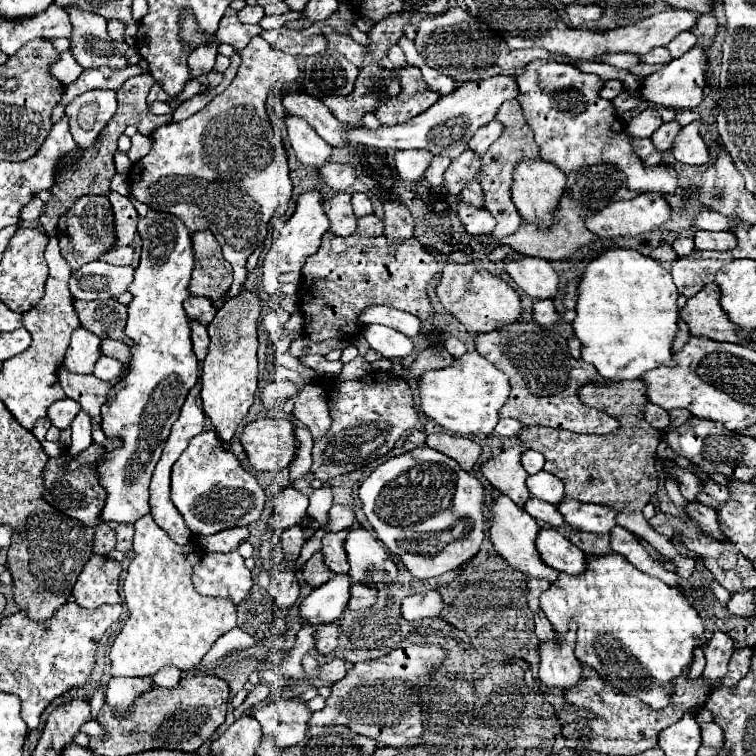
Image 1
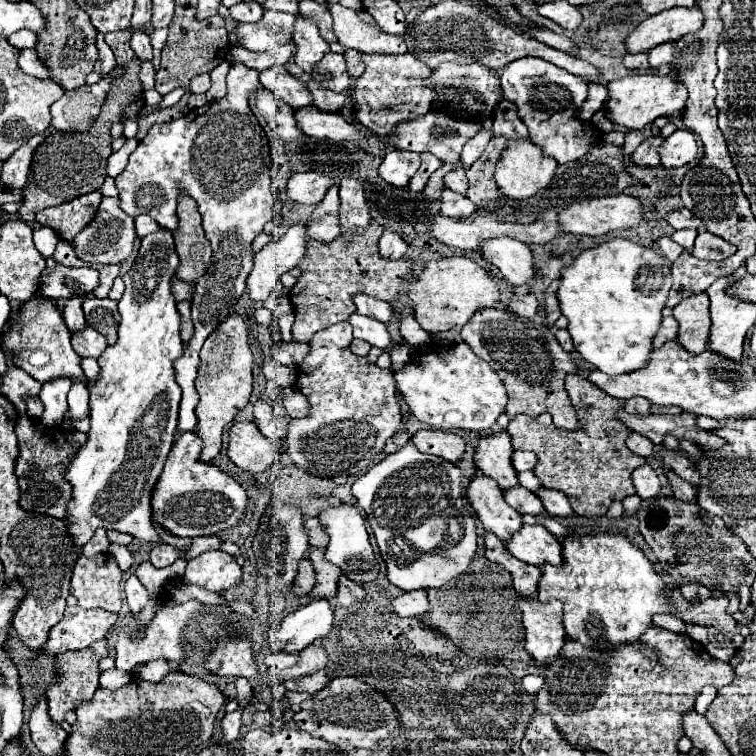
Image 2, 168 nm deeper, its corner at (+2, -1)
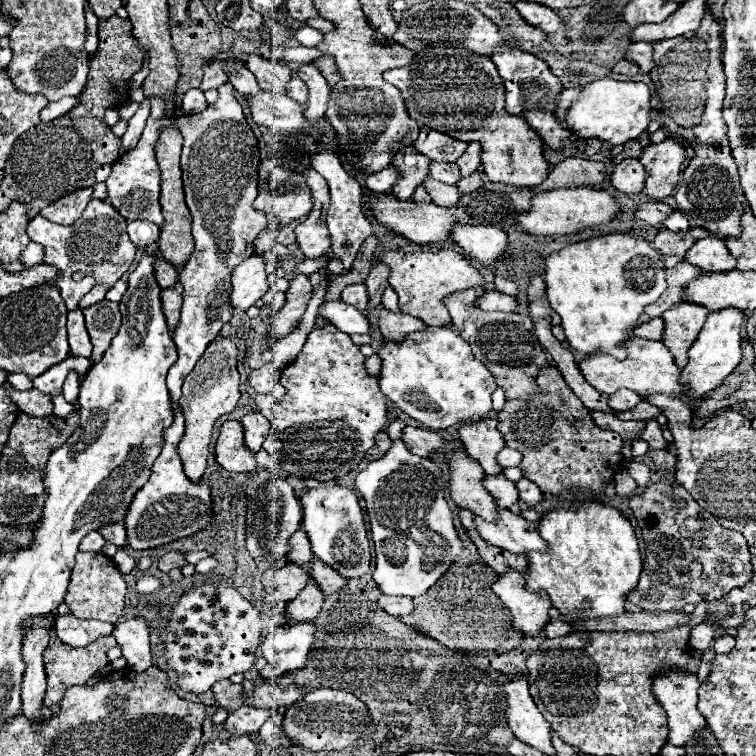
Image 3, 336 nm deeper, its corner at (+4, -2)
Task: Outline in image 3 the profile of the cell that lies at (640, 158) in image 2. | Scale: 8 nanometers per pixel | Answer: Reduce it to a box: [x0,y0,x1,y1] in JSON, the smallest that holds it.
[610,158,646,194]

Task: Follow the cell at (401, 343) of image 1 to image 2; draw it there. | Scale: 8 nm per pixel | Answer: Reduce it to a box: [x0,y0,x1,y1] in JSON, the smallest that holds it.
[348,311,394,351]

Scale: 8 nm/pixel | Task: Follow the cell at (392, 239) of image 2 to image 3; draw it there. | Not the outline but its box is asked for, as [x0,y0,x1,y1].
[366,264,390,308]

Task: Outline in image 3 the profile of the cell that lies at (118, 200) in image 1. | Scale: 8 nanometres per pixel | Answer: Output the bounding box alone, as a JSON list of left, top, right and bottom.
[28,200,136,310]

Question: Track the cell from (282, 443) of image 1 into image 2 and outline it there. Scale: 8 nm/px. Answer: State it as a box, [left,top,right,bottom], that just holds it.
[228,423,278,473]

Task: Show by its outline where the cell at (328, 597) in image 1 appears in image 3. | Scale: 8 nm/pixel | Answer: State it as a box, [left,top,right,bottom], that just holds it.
[260,622,316,682]

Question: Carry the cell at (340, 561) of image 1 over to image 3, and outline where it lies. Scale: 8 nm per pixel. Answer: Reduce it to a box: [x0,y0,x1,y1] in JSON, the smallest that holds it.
[286,576,324,622]

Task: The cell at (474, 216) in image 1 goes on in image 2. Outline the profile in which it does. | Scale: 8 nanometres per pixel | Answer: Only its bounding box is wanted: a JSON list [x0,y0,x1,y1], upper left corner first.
[440,189,476,217]

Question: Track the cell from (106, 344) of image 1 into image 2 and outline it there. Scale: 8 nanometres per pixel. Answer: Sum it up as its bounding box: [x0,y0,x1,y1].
[72,325,108,359]

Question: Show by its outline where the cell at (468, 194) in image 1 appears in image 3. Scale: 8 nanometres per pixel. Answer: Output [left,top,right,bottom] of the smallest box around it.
[430,162,462,184]

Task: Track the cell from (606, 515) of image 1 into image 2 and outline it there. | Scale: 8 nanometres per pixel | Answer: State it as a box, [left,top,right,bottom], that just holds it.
[536,489,574,517]

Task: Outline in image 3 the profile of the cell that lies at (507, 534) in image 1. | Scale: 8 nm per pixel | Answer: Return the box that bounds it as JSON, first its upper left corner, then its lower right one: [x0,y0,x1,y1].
[446,448,498,522]

